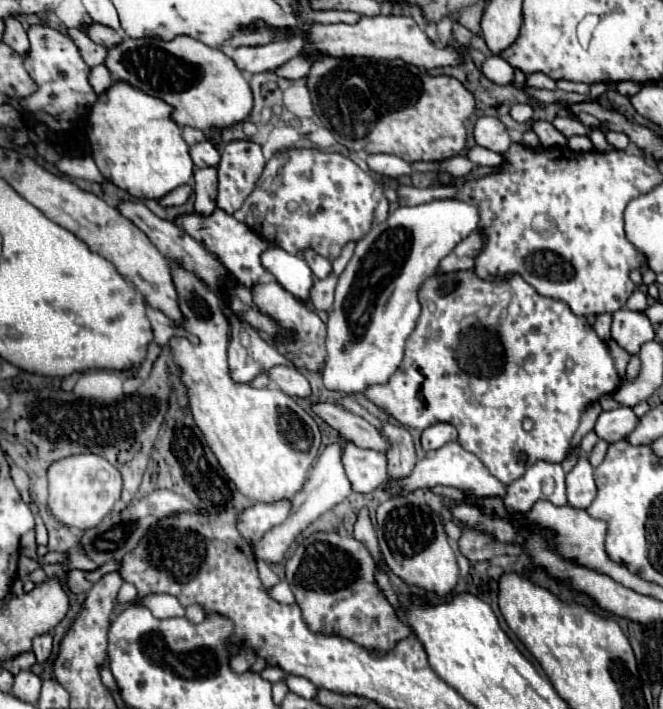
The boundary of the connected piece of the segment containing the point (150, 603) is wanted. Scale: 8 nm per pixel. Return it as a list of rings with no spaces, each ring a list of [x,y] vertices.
[[[151,594],[147,598],[141,600],[143,606],[147,606],[155,616],[159,618],[167,618],[167,616],[183,616],[185,610],[181,608],[181,604],[177,602],[177,598],[169,596],[169,594]]]

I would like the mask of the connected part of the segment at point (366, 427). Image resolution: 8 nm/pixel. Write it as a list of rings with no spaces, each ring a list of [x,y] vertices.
[[[317,402],[311,408],[323,422],[327,422],[333,430],[343,434],[343,438],[347,438],[355,446],[371,448],[371,450],[379,450],[379,452],[387,450],[387,440],[367,420],[363,420],[351,412],[345,412],[343,408],[329,404],[329,402]]]

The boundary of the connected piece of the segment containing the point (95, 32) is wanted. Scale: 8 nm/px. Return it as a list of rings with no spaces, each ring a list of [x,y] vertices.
[[[87,24],[87,26],[83,28],[83,32],[85,32],[93,42],[103,44],[105,48],[111,48],[111,46],[115,46],[115,44],[121,42],[121,36],[119,36],[115,30],[103,26],[103,24]]]

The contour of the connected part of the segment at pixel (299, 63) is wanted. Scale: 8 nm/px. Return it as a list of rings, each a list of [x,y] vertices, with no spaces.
[[[299,56],[299,58],[293,58],[291,62],[287,62],[287,66],[279,66],[279,70],[273,70],[273,72],[281,78],[299,80],[299,78],[305,78],[309,74],[311,64],[313,64],[311,56]]]

